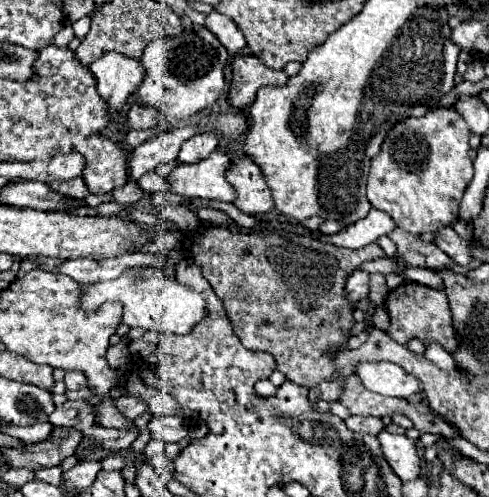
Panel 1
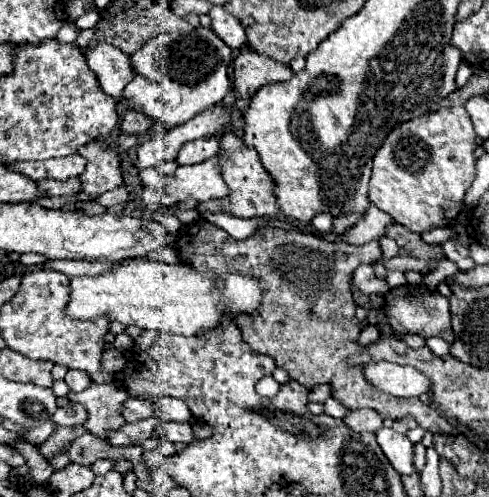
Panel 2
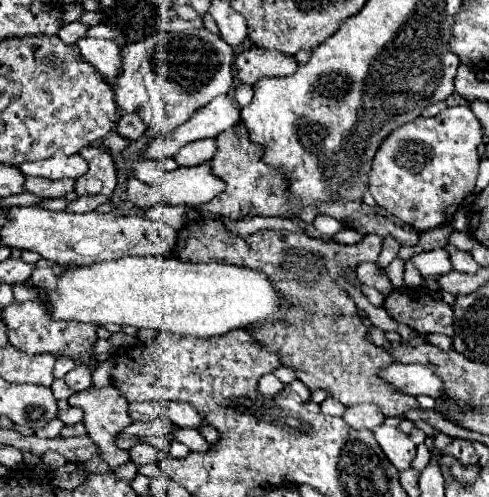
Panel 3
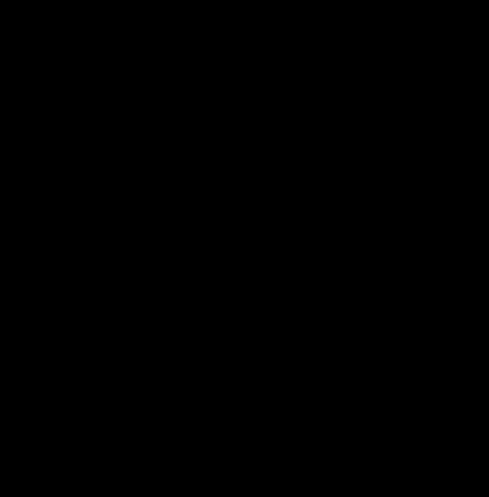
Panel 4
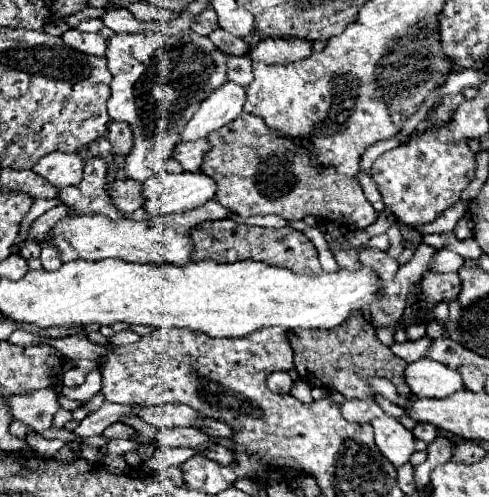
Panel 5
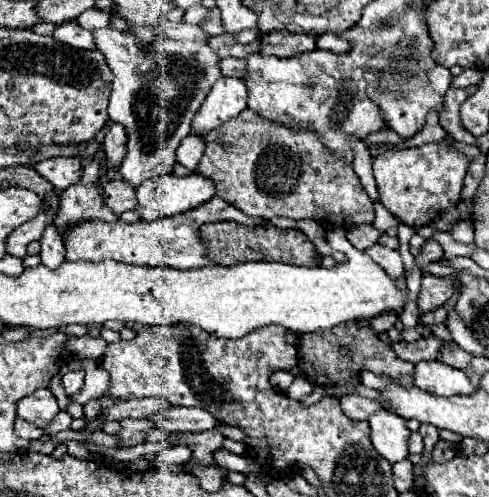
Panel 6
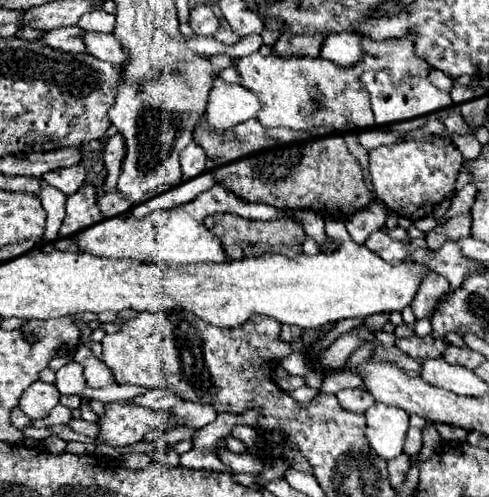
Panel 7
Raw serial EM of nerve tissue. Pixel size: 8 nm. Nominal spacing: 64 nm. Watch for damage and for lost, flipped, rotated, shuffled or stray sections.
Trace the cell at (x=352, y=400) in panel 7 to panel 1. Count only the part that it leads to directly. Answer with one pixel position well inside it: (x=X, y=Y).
(x=359, y=424)

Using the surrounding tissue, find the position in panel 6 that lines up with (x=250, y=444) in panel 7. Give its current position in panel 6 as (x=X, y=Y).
(x=252, y=449)

